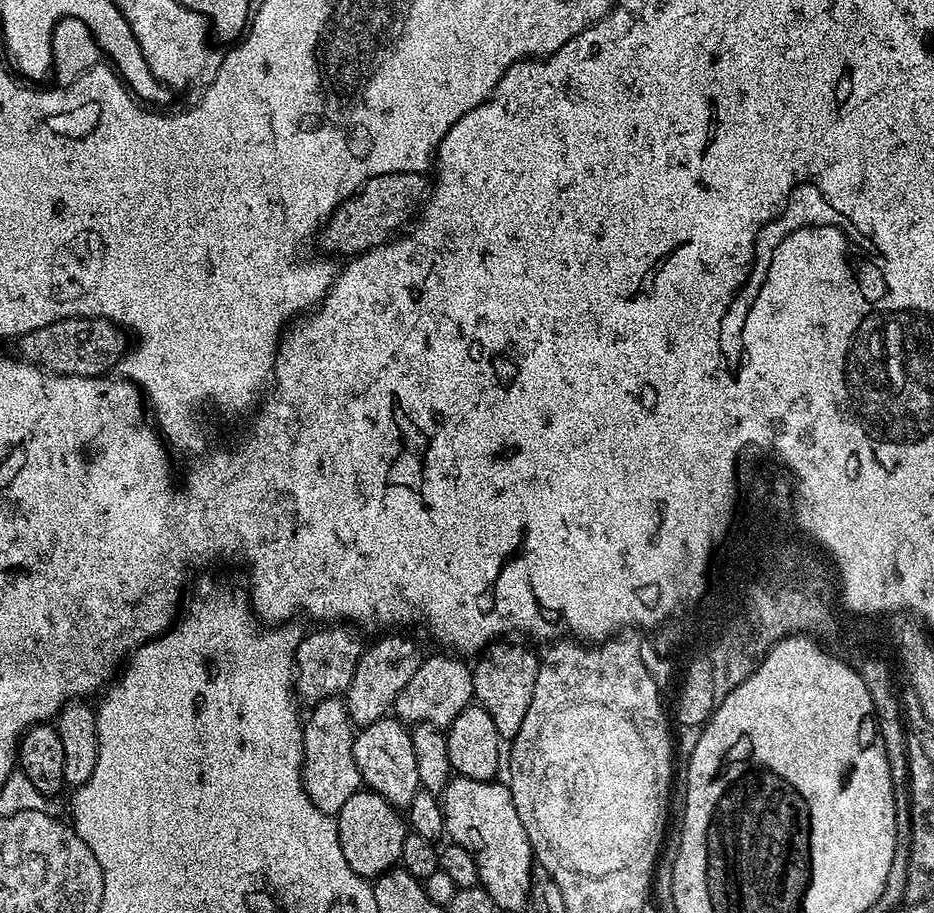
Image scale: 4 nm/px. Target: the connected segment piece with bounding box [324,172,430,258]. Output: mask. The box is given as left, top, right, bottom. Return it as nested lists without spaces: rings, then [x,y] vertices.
[[[395,172],[390,178],[370,178],[360,191],[341,201],[332,211],[332,224],[328,224],[328,232],[324,232],[324,244],[342,252],[344,258],[350,258],[388,243],[401,231],[400,224],[407,225],[413,219],[412,204],[419,205],[425,199],[430,184],[424,179],[418,172]]]

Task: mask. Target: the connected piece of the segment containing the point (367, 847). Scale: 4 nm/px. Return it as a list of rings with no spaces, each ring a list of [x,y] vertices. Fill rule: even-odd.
[[[361,790],[350,794],[346,806],[335,817],[338,826],[338,842],[350,870],[365,878],[375,878],[400,864],[402,842],[406,842],[410,831],[401,809],[395,808],[382,794],[371,790]]]

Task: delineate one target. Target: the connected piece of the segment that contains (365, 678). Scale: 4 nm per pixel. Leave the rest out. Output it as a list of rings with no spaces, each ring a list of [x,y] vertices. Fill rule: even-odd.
[[[388,634],[385,640],[377,644],[369,643],[360,656],[354,670],[354,682],[350,682],[346,693],[348,713],[353,725],[363,726],[370,722],[378,722],[393,711],[398,694],[402,694],[402,686],[414,678],[414,670],[418,670],[422,652],[408,636]]]

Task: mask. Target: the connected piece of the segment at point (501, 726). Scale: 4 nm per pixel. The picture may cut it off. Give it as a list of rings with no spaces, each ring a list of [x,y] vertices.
[[[501,638],[488,645],[479,653],[480,661],[472,668],[472,694],[475,703],[494,718],[494,726],[498,726],[501,741],[510,742],[522,730],[522,718],[526,718],[526,710],[530,710],[530,698],[534,694],[534,682],[538,682],[540,656],[532,653],[524,644],[515,644],[515,639]]]

